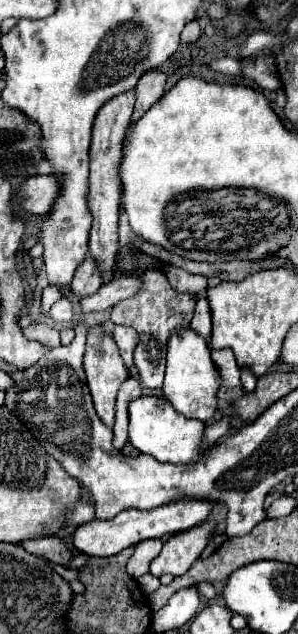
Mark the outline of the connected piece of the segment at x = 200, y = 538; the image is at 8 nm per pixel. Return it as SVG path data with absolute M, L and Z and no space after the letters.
M203 523L199 527L173 535L163 545L163 551L153 559L149 573L155 577L165 575L165 573L171 573L175 577L187 573L189 567L199 559L205 545L209 543L213 527L215 527L213 523Z

